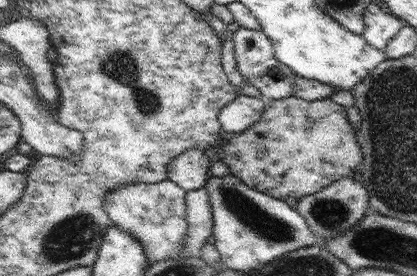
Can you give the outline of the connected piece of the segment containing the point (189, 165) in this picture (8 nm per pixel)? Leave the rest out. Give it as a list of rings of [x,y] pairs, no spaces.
[[[192,149],[173,160],[167,178],[189,192],[206,186],[207,179],[211,176],[210,168],[211,162],[207,154]]]

